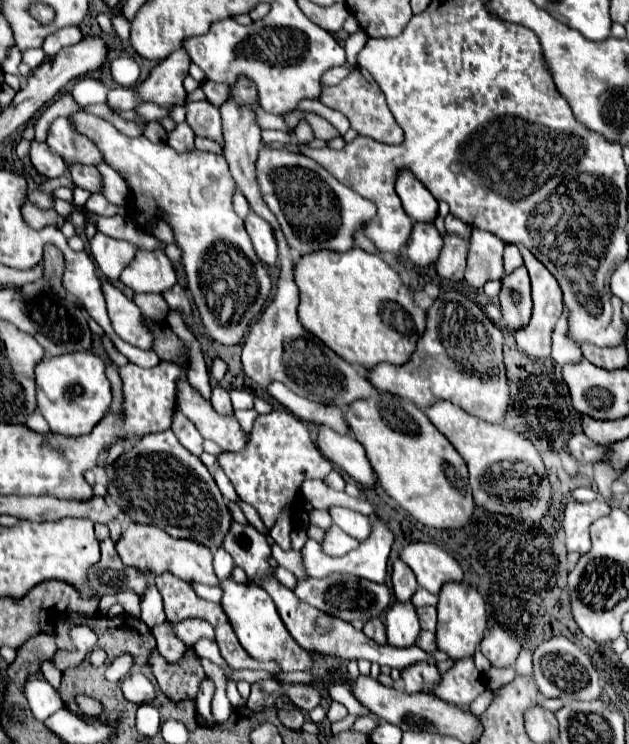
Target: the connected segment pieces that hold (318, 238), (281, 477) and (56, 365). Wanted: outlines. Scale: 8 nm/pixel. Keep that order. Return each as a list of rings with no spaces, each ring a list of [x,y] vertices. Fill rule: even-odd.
[[[262,148],[256,162],[256,176],[264,202],[278,218],[290,248],[300,256],[318,250],[346,252],[354,248],[354,234],[364,230],[376,216],[376,206],[368,198],[338,182],[324,166],[304,154]]]
[[[274,410],[260,414],[254,420],[250,442],[238,454],[220,454],[218,464],[224,468],[240,500],[254,506],[266,528],[272,528],[284,506],[298,506],[300,486],[308,478],[326,478],[332,470],[332,462],[322,456],[320,448],[312,442],[308,428],[294,414],[286,410]]]
[[[92,352],[46,356],[36,364],[36,400],[52,432],[64,436],[88,434],[96,422],[110,410],[110,382],[104,374],[106,362]]]

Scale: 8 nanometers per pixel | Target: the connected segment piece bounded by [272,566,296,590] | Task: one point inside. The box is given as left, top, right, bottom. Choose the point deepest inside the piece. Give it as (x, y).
(282, 574)

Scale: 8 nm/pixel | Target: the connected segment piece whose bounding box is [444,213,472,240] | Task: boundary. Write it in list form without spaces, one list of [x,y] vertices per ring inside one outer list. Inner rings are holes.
[[[451,213],[445,217],[444,223],[445,228],[449,233],[458,234],[465,240],[470,239],[472,228],[453,216]]]

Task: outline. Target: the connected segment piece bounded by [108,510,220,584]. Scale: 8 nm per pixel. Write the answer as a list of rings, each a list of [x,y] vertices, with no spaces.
[[[122,510],[112,518],[108,528],[110,528],[110,536],[114,542],[120,538],[116,542],[116,550],[118,550],[124,564],[140,566],[140,570],[152,570],[152,576],[162,574],[162,572],[172,572],[178,578],[188,580],[188,582],[220,584],[218,578],[214,576],[214,570],[212,570],[212,552],[204,544],[194,542],[194,540],[172,538],[170,534],[166,534],[164,530],[160,530],[158,526],[152,526],[152,524],[138,524],[138,522],[128,524],[128,516]]]

